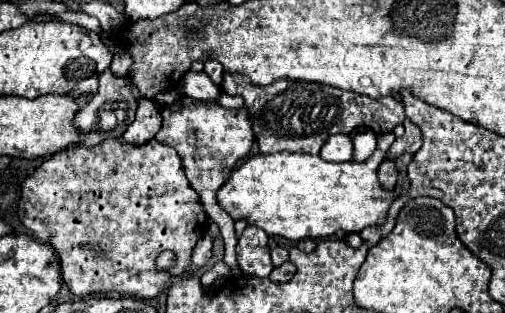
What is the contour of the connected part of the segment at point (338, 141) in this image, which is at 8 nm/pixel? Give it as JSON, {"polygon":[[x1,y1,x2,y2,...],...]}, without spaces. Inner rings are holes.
{"polygon":[[345,134,327,138,327,142,319,152,319,156,329,162,347,162,351,160,351,154,353,154,353,144,351,144,351,138]]}

